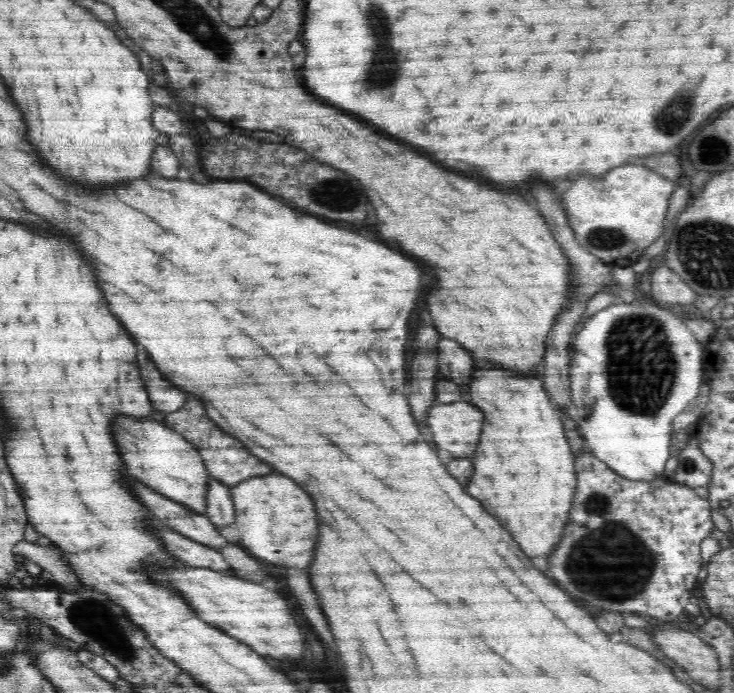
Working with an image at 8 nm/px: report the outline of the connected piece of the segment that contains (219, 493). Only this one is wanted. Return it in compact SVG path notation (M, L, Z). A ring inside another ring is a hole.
M209 482L209 501L206 501L206 516L217 527L235 524L235 506L232 506L230 488L220 482Z

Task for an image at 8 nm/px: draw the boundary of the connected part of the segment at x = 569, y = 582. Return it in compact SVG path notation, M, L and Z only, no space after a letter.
M586 450L580 457L574 458L575 472L575 496L571 499L570 511L567 512L568 526L564 530L564 538L560 542L560 546L556 548L556 552L550 556L550 572L552 576L560 582L558 586L562 586L568 594L574 594L576 600L582 600L590 606L596 606L606 613L617 612L623 615L629 613L646 614L652 618L658 618L662 622L677 622L682 618L689 616L691 612L690 597L695 595L698 588L696 584L696 576L702 570L702 556L700 555L700 542L706 537L710 537L714 530L714 522L712 521L712 508L707 499L701 498L688 486L684 486L678 482L670 481L666 476L661 475L654 478L652 482L646 482L640 479L628 479L624 475L620 475L617 471L612 470L605 462Z

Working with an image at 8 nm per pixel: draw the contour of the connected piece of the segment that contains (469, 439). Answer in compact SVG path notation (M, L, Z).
M466 402L434 403L428 426L436 444L458 458L468 458L478 446L478 430L482 430L482 414Z

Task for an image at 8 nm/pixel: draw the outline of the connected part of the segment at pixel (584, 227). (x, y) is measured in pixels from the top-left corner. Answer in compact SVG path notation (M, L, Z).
M626 164L626 166L612 168L612 170L610 170L604 178L600 178L600 180L594 180L594 178L590 178L590 176L578 178L578 180L574 182L574 188L572 188L570 192L566 192L566 196L564 196L563 200L563 208L567 214L569 226L575 233L576 239L582 246L586 246L586 250L595 257L595 260L603 260L606 264L610 264L611 266L612 264L614 264L614 266L632 266L632 264L640 258L640 254L644 252L644 248L652 246L662 234L669 234L663 232L665 230L664 224L666 224L666 215L668 214L668 208L670 208L670 196L672 196L672 192L674 192L677 187L674 182L670 182L670 180L656 174L653 170L648 170L648 168L644 168L644 166Z

